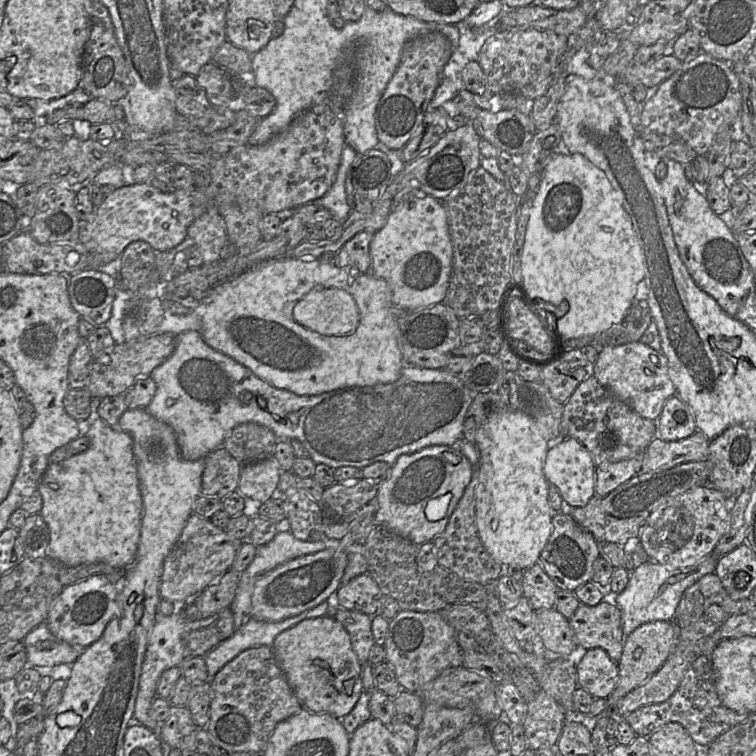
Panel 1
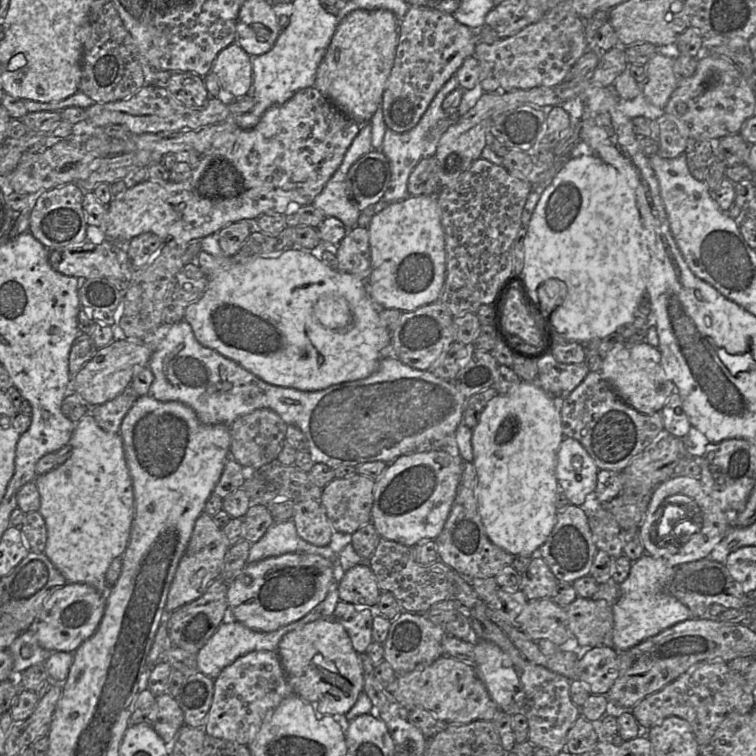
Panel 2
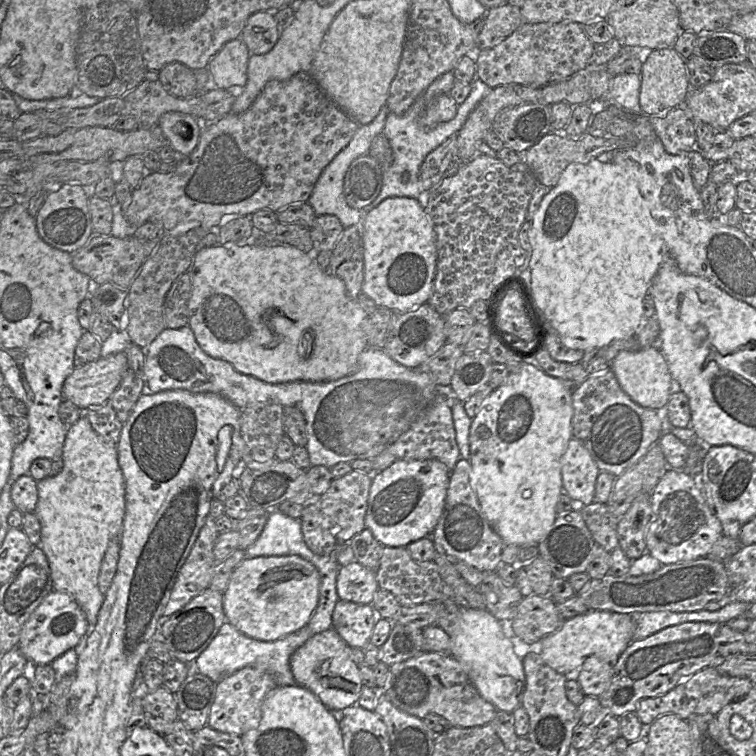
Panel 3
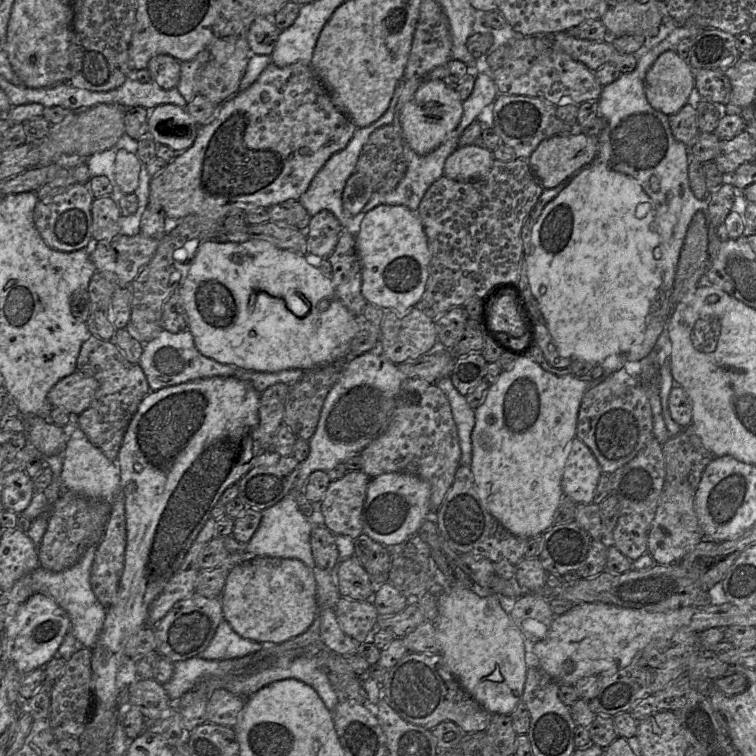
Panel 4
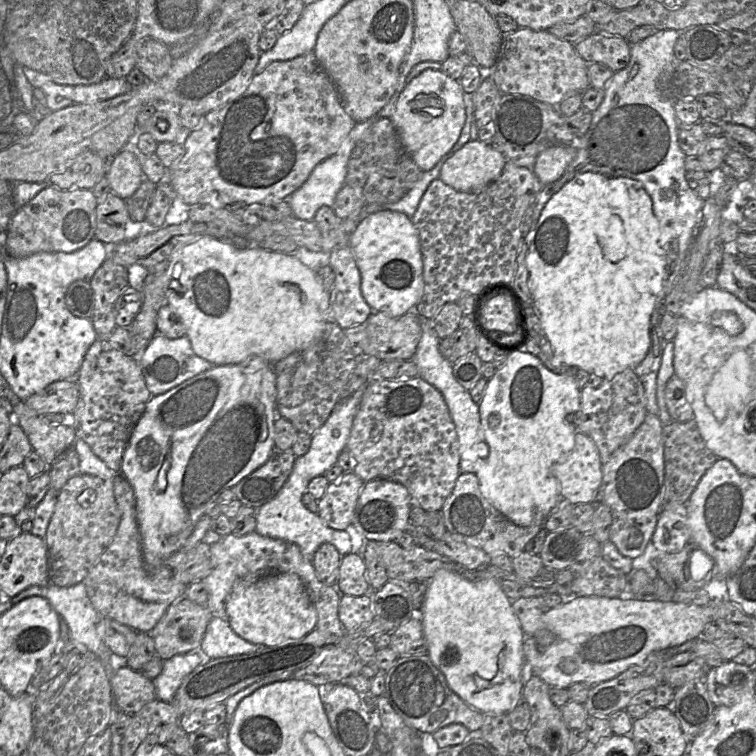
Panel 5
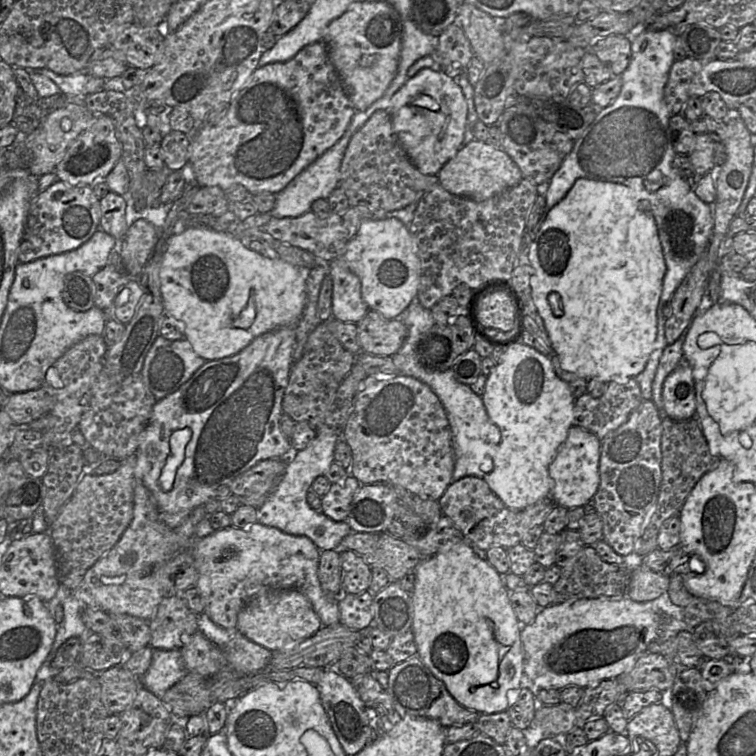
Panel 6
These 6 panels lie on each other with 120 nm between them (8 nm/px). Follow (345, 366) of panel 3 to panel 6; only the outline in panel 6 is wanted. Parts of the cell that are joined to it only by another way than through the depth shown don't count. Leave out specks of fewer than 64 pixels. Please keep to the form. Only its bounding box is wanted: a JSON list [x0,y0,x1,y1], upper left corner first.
[159,227,306,361]

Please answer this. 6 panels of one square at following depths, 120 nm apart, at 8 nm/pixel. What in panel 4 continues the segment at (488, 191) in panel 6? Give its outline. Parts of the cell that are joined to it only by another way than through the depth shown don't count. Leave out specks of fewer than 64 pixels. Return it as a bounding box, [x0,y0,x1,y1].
[444,140,494,181]

